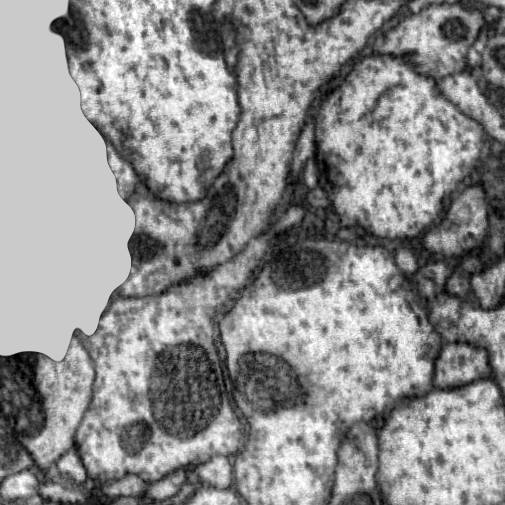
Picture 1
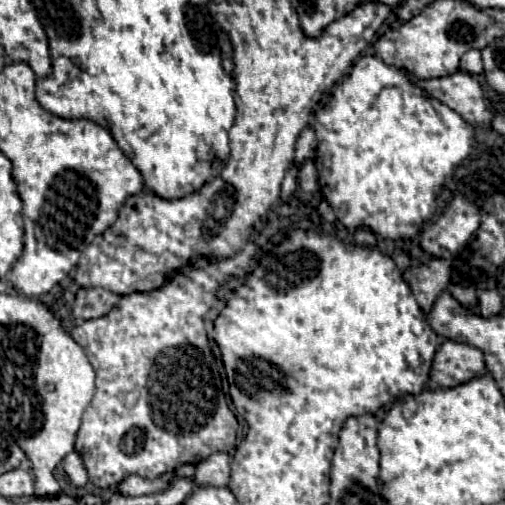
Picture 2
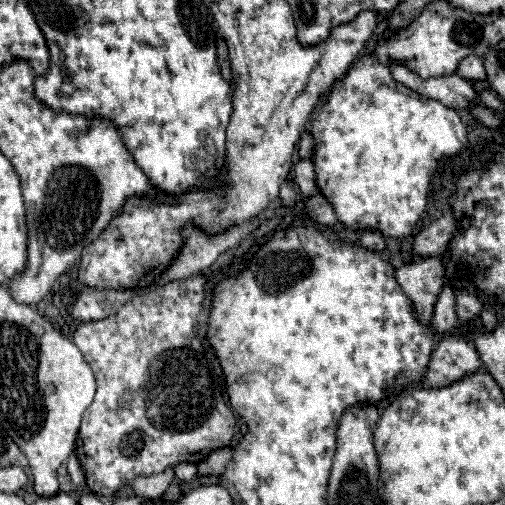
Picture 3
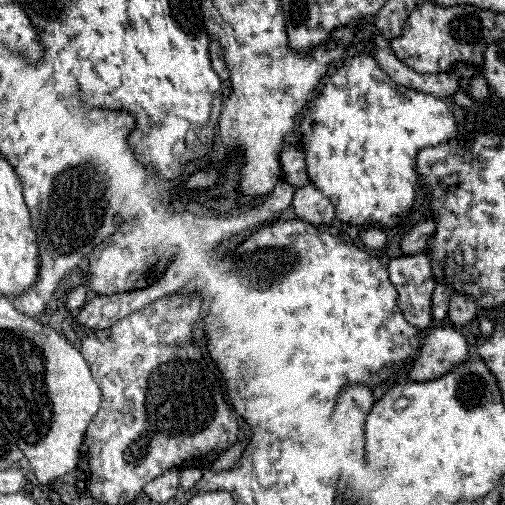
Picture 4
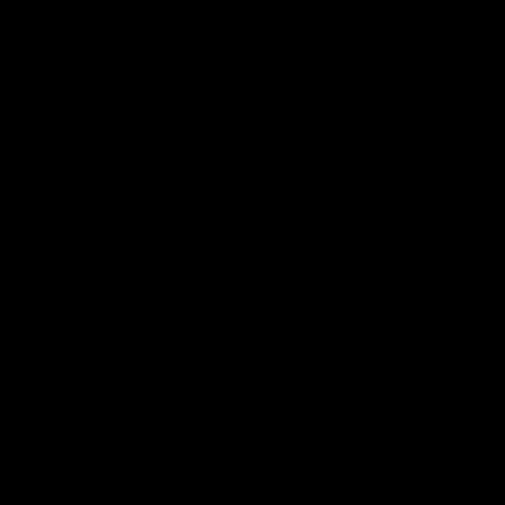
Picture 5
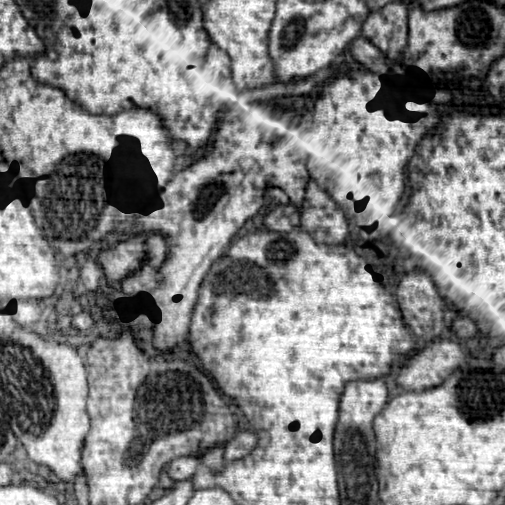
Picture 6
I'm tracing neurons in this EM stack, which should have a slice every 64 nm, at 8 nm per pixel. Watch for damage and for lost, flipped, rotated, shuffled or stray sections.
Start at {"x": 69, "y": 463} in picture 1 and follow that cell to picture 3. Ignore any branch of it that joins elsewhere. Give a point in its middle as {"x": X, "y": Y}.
{"x": 73, "y": 465}

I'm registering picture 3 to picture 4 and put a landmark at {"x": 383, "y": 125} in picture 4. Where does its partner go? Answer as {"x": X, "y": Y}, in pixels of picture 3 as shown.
{"x": 388, "y": 131}

